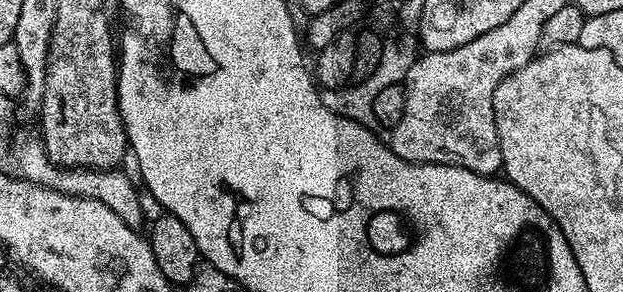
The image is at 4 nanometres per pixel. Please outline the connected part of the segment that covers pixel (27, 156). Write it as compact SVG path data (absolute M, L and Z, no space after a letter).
M33 140L26 146L17 150L16 173L24 178L26 182L34 182L40 186L46 186L52 190L58 190L71 196L99 200L99 204L107 204L123 224L134 228L140 227L141 222L141 198L133 187L133 182L124 174L124 169L114 168L112 170L85 170L82 166L57 166L45 155L45 148L40 141Z

